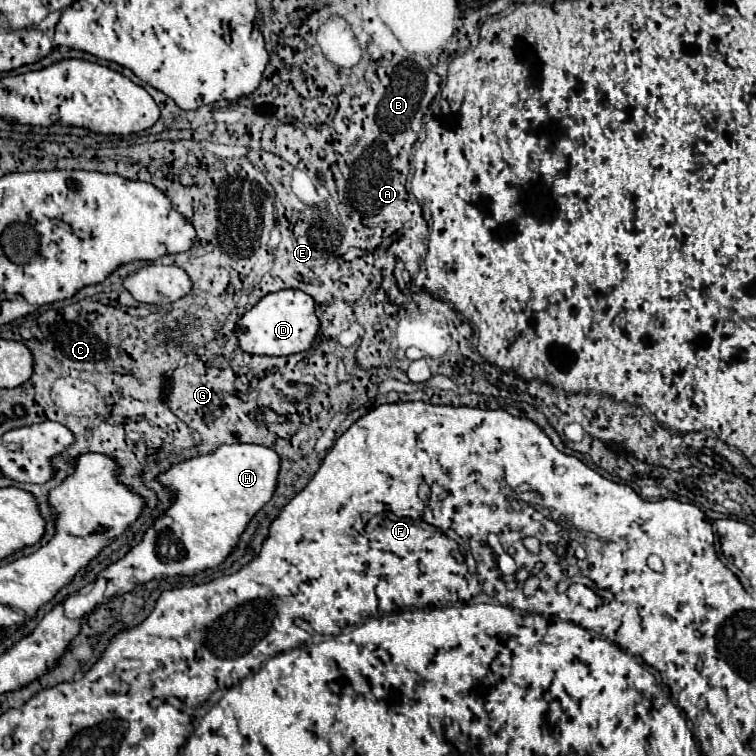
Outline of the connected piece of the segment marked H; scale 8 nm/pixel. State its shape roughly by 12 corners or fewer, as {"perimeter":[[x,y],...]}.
{"perimeter":[[271,447],[159,475],[175,503],[99,575],[105,601],[221,565],[273,497]]}

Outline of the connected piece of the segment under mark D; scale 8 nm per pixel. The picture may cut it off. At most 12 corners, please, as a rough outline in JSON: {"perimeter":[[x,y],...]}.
{"perimeter":[[269,293],[241,317],[237,339],[253,355],[313,345],[313,297]]}

